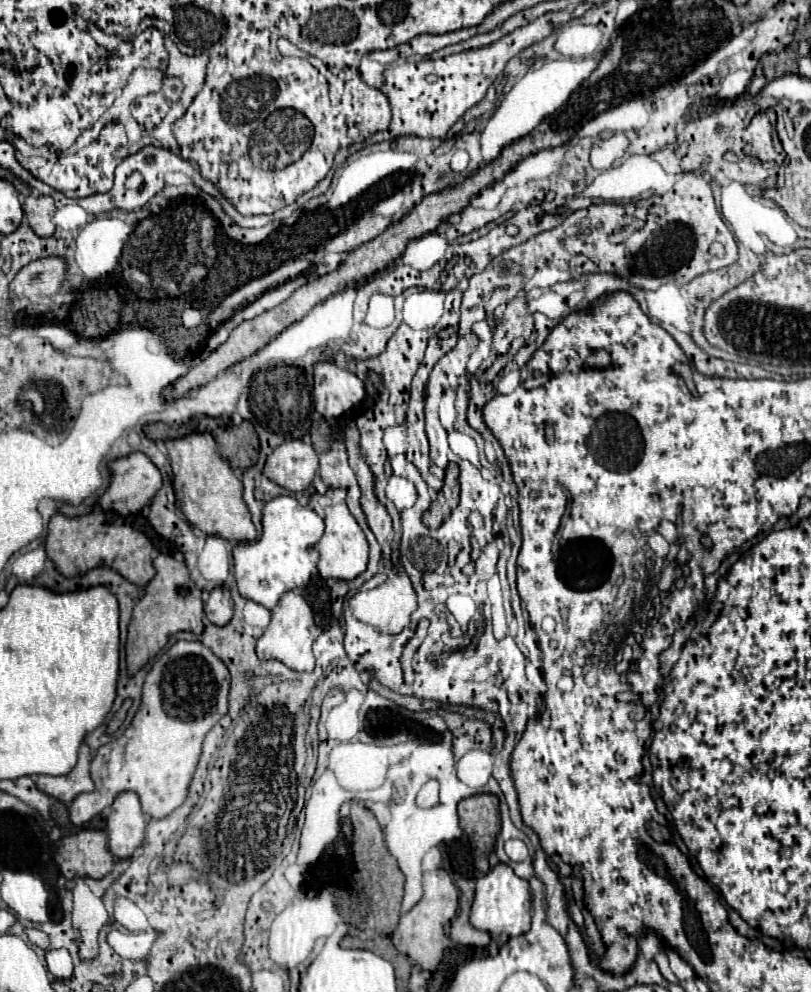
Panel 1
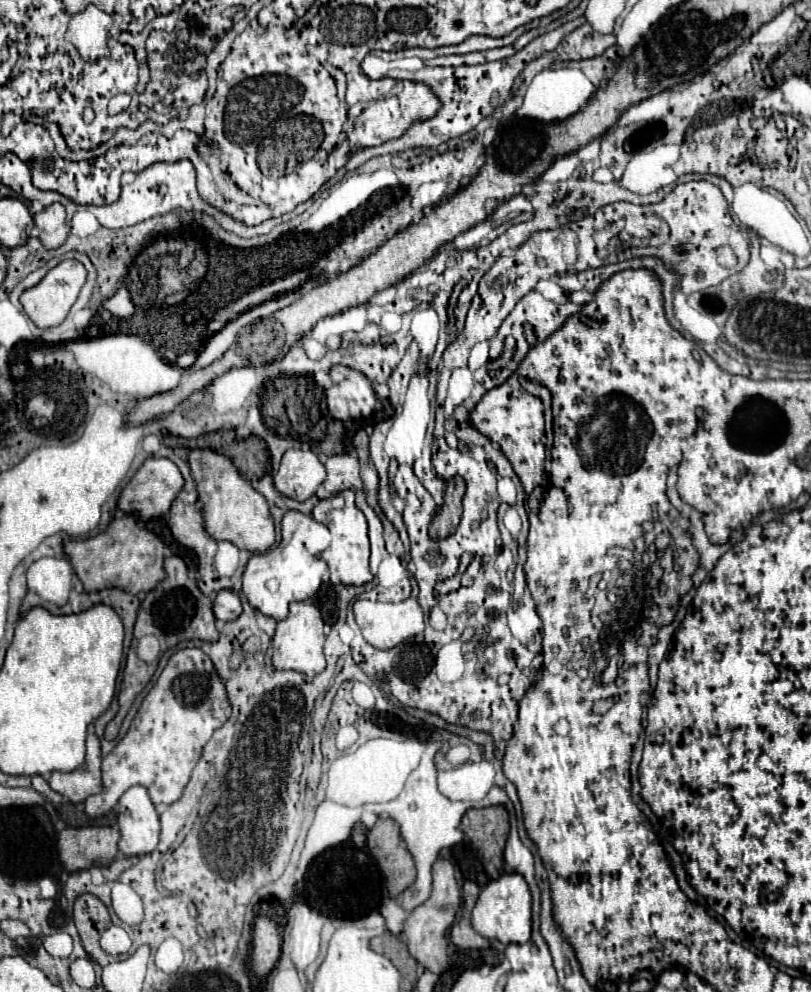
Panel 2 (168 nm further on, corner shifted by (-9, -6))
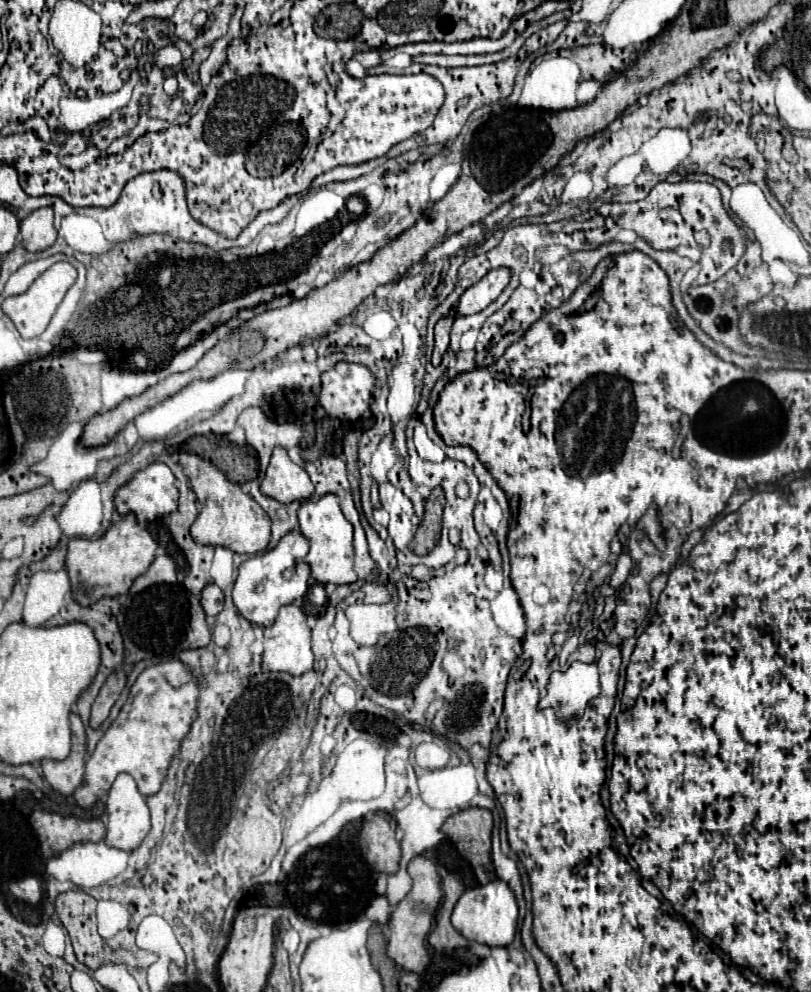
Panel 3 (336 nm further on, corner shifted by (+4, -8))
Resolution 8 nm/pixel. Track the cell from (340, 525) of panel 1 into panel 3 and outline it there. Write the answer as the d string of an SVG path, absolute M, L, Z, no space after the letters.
M324 495L318 501L304 501L298 509L298 523L300 523L300 533L310 541L310 551L306 555L306 563L312 569L312 577L326 585L344 585L344 583L354 583L356 573L354 573L354 549L352 549L352 525L346 521L346 517L340 511L338 497L336 495Z

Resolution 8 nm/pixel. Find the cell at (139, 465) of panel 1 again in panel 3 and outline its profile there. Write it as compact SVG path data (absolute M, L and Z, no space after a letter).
M152 463L152 465L148 465L146 469L138 471L132 477L130 483L126 483L124 487L118 489L118 493L114 497L114 503L116 503L118 513L120 515L134 513L140 523L154 521L158 517L170 515L178 507L178 489L176 489L174 481L176 481L174 479L174 473L170 471L170 467L166 463Z

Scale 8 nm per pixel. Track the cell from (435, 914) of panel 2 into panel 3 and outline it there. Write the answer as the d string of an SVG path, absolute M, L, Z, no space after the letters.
M414 857L408 863L408 873L412 877L412 889L396 905L396 909L392 911L392 917L388 921L388 927L390 927L388 957L404 971L422 973L430 963L430 957L426 951L426 937L428 937L428 931L432 927L434 913L436 913L440 897L442 897L442 889L440 889L440 877L438 877L436 865L426 857Z

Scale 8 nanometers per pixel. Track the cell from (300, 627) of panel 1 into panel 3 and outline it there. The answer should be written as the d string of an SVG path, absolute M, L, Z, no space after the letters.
M284 605L272 627L264 629L264 653L262 671L284 671L290 675L302 675L312 669L314 653L310 647L310 627L306 625L306 614L296 605Z

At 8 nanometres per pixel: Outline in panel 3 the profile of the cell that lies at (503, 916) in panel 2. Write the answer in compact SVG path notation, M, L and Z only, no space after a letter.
M500 879L490 881L484 887L468 889L458 899L454 913L452 913L452 925L462 937L466 937L468 941L476 941L476 943L486 943L488 947L510 945L516 933L516 919L518 919L518 905L516 905L514 893Z

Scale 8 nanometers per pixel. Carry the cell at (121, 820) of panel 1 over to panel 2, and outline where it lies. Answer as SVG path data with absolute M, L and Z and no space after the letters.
M133 785L119 799L117 825L121 831L119 851L125 857L141 857L157 847L159 815L145 787Z

